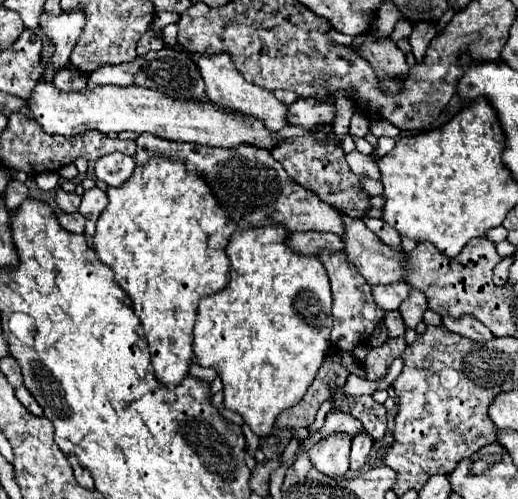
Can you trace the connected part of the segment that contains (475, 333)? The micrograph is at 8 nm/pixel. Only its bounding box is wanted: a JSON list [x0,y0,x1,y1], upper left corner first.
[442,316,492,342]

